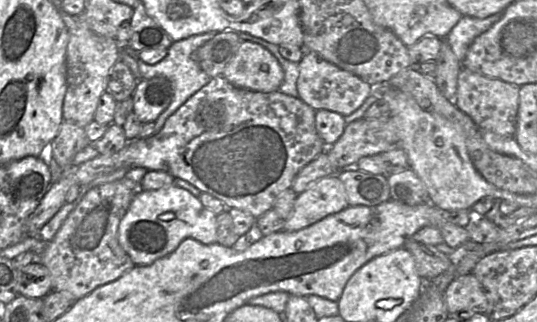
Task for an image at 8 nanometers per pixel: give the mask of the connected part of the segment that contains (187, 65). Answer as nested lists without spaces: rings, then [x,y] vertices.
[[[207,32],[204,34],[193,35],[188,38],[173,42],[168,49],[167,56],[160,62],[149,65],[138,59],[140,76],[143,79],[151,79],[157,76],[168,78],[174,89],[173,99],[170,105],[159,115],[155,121],[155,134],[164,126],[166,120],[174,114],[193,94],[204,87],[211,78],[201,69],[198,63],[192,58],[192,53],[207,41],[212,39],[217,33]]]

